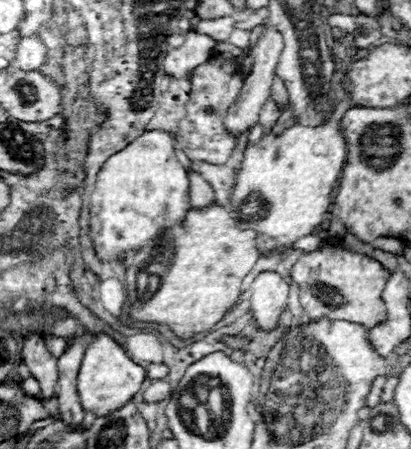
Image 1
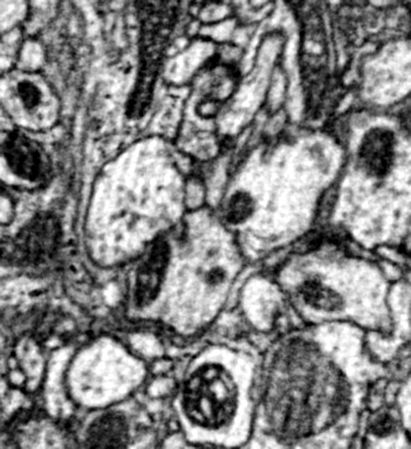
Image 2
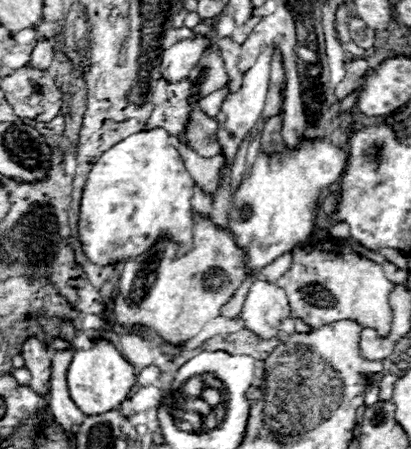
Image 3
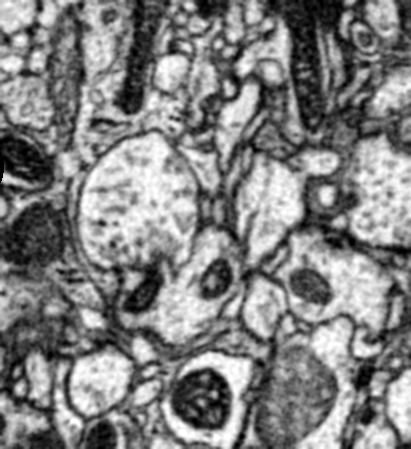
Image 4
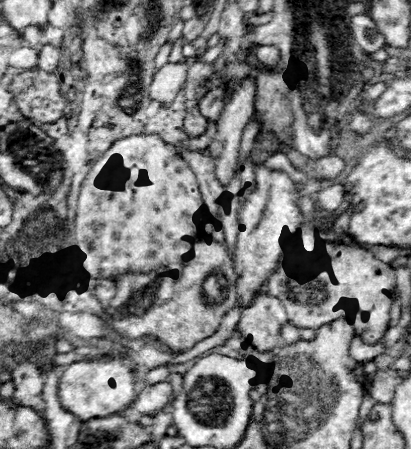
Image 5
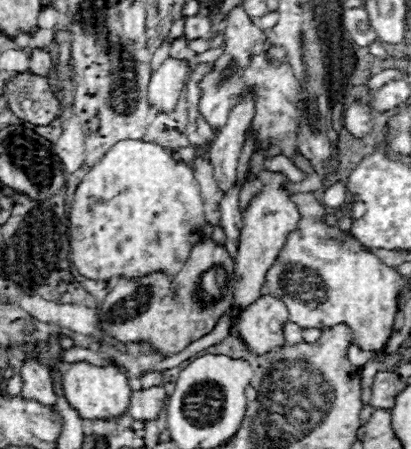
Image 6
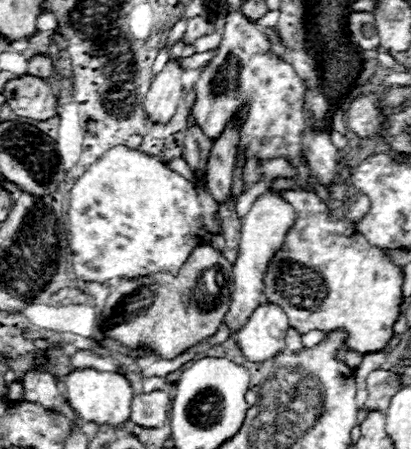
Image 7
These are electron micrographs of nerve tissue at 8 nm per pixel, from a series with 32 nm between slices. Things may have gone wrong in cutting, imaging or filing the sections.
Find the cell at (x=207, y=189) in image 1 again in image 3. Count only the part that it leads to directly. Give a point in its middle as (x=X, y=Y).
(x=201, y=202)

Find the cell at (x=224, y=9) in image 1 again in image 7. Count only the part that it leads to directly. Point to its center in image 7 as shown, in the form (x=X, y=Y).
(x=197, y=26)

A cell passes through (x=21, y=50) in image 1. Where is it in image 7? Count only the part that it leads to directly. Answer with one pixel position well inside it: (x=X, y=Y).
(x=39, y=66)

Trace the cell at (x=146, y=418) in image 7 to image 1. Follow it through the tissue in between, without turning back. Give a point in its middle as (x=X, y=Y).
(x=160, y=388)

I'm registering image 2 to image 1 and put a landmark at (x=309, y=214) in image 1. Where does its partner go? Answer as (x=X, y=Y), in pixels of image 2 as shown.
(x=301, y=217)

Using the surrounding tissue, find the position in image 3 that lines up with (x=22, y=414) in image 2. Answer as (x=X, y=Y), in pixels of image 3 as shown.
(x=31, y=410)

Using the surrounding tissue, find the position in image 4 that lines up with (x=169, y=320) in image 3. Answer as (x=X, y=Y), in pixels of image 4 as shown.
(x=175, y=321)

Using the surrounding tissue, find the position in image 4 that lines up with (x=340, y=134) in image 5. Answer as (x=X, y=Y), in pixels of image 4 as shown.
(x=336, y=133)

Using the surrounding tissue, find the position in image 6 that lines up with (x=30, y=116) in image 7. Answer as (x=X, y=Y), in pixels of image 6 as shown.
(x=32, y=121)

